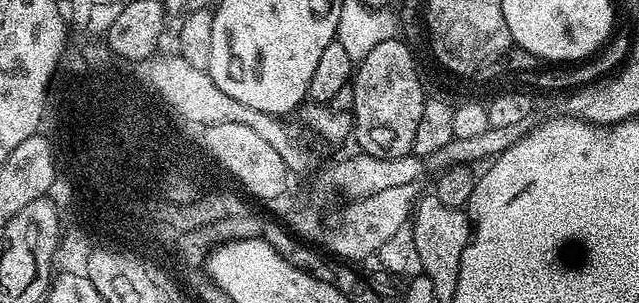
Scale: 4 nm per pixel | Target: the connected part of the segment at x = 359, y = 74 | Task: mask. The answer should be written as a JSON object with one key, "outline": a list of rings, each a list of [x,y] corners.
{"outline":[[[394,36],[383,40],[383,44],[377,45],[375,48],[371,48],[371,52],[367,52],[367,56],[363,56],[363,60],[356,63],[353,76],[351,79],[351,85],[353,91],[355,92],[355,104],[351,111],[353,116],[353,133],[351,135],[352,141],[355,143],[357,141],[356,149],[362,154],[366,154],[371,157],[379,158],[393,158],[401,157],[404,154],[413,153],[413,145],[415,144],[415,132],[419,129],[419,120],[423,116],[423,104],[425,103],[427,97],[427,91],[421,87],[421,74],[417,71],[417,62],[413,59],[413,50],[405,42],[400,42],[400,37]]]}

